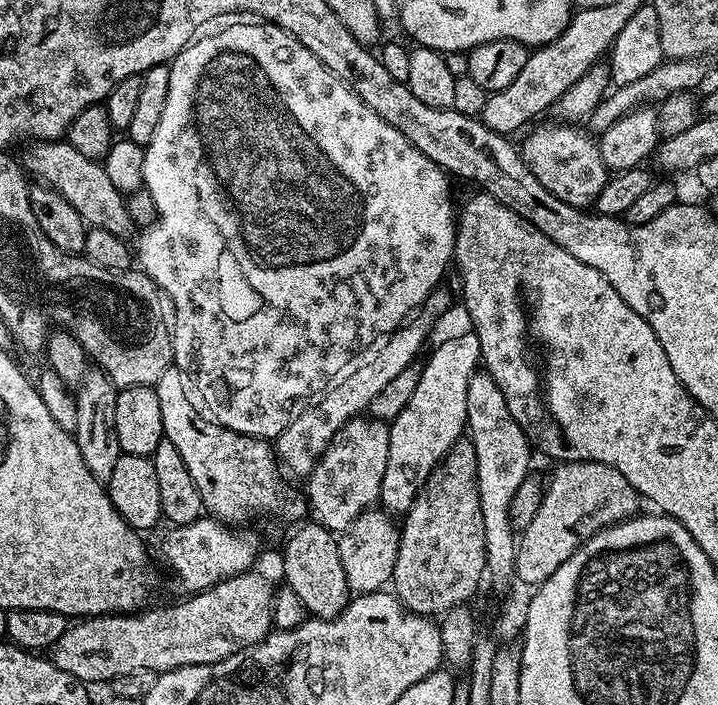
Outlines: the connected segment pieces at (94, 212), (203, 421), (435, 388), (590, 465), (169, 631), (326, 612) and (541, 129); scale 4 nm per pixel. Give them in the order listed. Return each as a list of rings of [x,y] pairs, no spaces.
[[[63,139],[32,142],[25,148],[28,148],[24,156],[22,155],[25,173],[32,178],[37,176],[40,179],[37,181],[62,194],[62,198],[66,198],[66,202],[70,202],[70,206],[78,210],[85,225],[110,230],[110,234],[118,234],[125,238],[133,235],[134,225],[128,213],[125,193],[119,192],[114,182],[110,182],[101,161],[86,158],[86,154],[78,154],[78,150],[74,150],[74,146],[70,146]]]
[[[173,366],[158,378],[154,385],[158,402],[162,406],[162,426],[164,438],[178,446],[198,494],[202,494],[205,513],[229,526],[244,526],[252,516],[252,508],[261,508],[272,516],[281,516],[284,520],[299,521],[306,512],[306,500],[292,488],[284,485],[280,477],[281,465],[273,445],[256,436],[247,436],[230,430],[223,423],[215,424],[207,420],[184,393],[184,380],[179,368]]]
[[[465,330],[449,340],[444,340],[432,353],[427,353],[428,361],[420,368],[418,386],[414,389],[414,395],[410,402],[406,402],[406,410],[398,414],[390,422],[388,433],[390,434],[390,454],[386,458],[386,474],[382,474],[382,486],[380,487],[379,503],[383,511],[389,514],[405,514],[415,502],[416,496],[427,482],[428,476],[436,468],[436,465],[455,446],[457,440],[465,435],[468,419],[466,418],[466,386],[470,384],[470,378],[481,367],[480,343],[475,332]]]
[[[589,460],[560,462],[555,467],[552,477],[547,477],[538,514],[519,533],[516,545],[515,579],[531,586],[544,584],[589,536],[638,512],[638,493],[618,470]]]
[[[249,570],[218,582],[204,592],[189,595],[184,598],[188,600],[181,604],[172,604],[169,608],[149,607],[135,614],[109,614],[81,619],[68,627],[66,634],[62,634],[62,638],[58,638],[58,642],[52,645],[50,659],[58,666],[58,670],[66,670],[66,674],[89,685],[100,684],[103,680],[111,682],[122,674],[134,674],[138,670],[150,670],[159,674],[182,666],[222,662],[238,654],[243,648],[252,648],[273,631],[273,595],[274,584],[266,577],[259,576],[256,570]]]
[[[309,522],[309,524],[304,524],[304,525],[303,524],[304,523],[301,523],[299,526],[296,526],[296,527],[301,526],[301,528],[294,529],[293,532],[292,532],[292,537],[290,537],[289,540],[286,541],[285,544],[284,544],[284,580],[283,580],[283,583],[290,590],[294,590],[294,594],[298,594],[298,598],[302,598],[302,606],[306,606],[306,610],[308,611],[309,617],[312,617],[312,618],[315,618],[315,619],[318,619],[318,620],[332,620],[338,614],[342,614],[342,610],[344,609],[344,607],[347,606],[348,601],[350,599],[350,589],[349,589],[348,583],[346,582],[346,570],[342,570],[342,558],[340,557],[340,542],[339,542],[339,539],[337,539],[337,537],[335,535],[333,535],[333,533],[329,532],[327,528],[323,528],[318,523]]]
[[[568,122],[551,123],[537,123],[523,133],[524,141],[518,144],[520,156],[534,178],[538,178],[554,198],[575,208],[587,209],[595,203],[610,177],[610,170],[602,162],[599,143],[583,127],[580,129]]]

